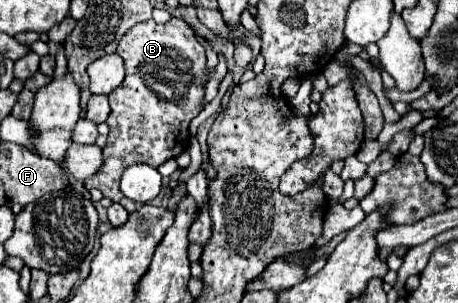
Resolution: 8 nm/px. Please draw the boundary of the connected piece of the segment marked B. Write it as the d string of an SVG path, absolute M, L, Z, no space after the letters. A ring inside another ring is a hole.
M172 18L166 24L156 24L154 20L136 24L122 36L116 52L124 60L126 78L108 96L112 112L106 120L110 134L102 150L104 162L92 178L84 180L84 190L98 188L106 198L120 202L122 192L118 190L118 178L126 166L142 162L158 168L190 146L188 124L202 110L208 78L204 76L204 48L180 18Z

